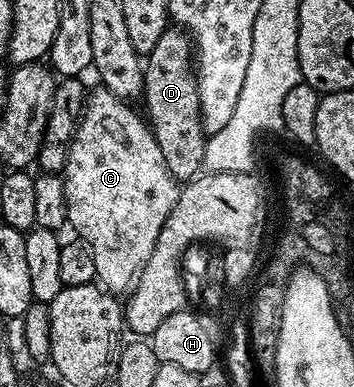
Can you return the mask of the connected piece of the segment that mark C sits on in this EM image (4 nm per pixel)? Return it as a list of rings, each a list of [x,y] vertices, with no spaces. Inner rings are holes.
[[[97,85],[93,91],[88,92],[85,101],[85,110],[79,116],[77,131],[73,134],[73,139],[69,143],[69,156],[65,158],[65,170],[63,178],[65,180],[65,214],[68,226],[74,227],[76,234],[89,244],[91,253],[95,257],[95,269],[100,286],[110,293],[125,293],[132,288],[136,278],[141,274],[142,267],[151,257],[151,249],[155,249],[155,241],[159,241],[159,229],[163,229],[163,221],[171,213],[171,209],[177,203],[179,194],[178,180],[167,169],[167,161],[163,161],[163,153],[159,153],[159,145],[155,141],[152,131],[149,130],[148,122],[140,114],[132,111],[130,104],[124,99],[120,99],[115,93],[111,93],[106,87]]]

